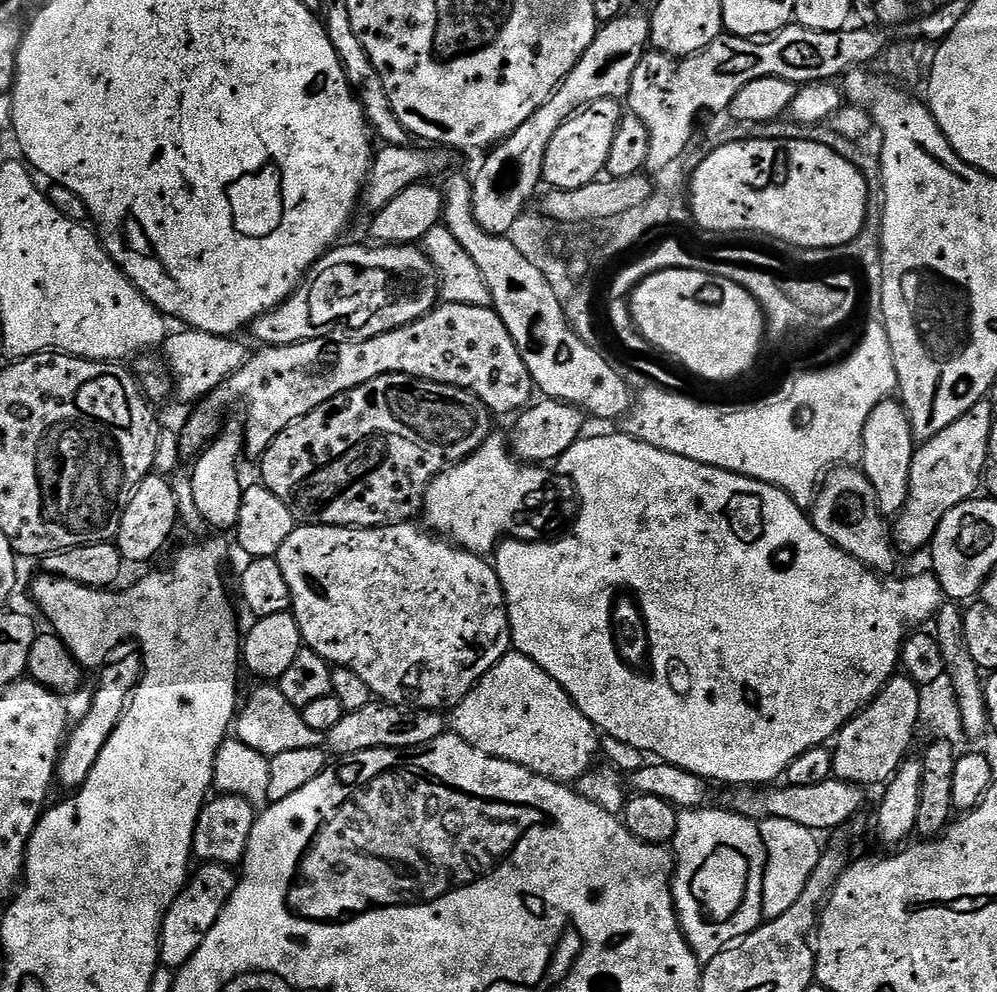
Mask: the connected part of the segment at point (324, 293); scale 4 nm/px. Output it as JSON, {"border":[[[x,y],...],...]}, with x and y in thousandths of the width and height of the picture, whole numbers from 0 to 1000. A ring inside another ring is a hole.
{"border":[[[353,246],[350,250],[334,249],[325,255],[309,272],[308,279],[300,290],[274,315],[263,317],[251,328],[265,349],[287,349],[308,343],[332,341],[338,345],[370,343],[387,337],[396,331],[422,323],[439,306],[439,279],[432,262],[420,249],[411,246],[386,246],[360,250]]]}

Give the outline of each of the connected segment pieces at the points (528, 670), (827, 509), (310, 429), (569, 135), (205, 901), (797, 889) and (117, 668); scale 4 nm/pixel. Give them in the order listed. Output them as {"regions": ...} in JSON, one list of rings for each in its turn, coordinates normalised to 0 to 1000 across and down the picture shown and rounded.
{"regions":[[[[517,655],[507,657],[506,662],[452,715],[451,721],[452,737],[473,754],[501,766],[516,768],[549,786],[559,786],[562,790],[573,791],[588,781],[595,773],[594,765],[602,754],[603,743],[599,734],[586,723],[584,716],[580,716],[568,696],[564,696],[564,692],[560,692],[560,688],[556,688],[556,683],[552,683],[544,671]]],[[[840,470],[825,481],[820,495],[812,509],[812,523],[820,534],[820,538],[828,541],[838,552],[846,554],[848,560],[856,560],[859,566],[868,573],[880,579],[895,579],[899,573],[900,553],[897,551],[896,541],[893,539],[893,532],[889,529],[888,521],[883,518],[883,511],[877,498],[877,490],[868,482],[866,475],[859,470]]],[[[387,377],[355,393],[331,401],[323,409],[311,413],[311,417],[301,419],[294,427],[287,429],[287,433],[277,439],[265,455],[265,459],[260,461],[259,484],[271,494],[271,498],[275,498],[287,508],[287,514],[291,514],[291,518],[295,518],[295,522],[302,529],[326,528],[332,532],[383,532],[386,528],[404,528],[422,519],[425,511],[425,495],[434,482],[449,472],[455,471],[456,468],[463,467],[466,462],[485,449],[485,445],[494,434],[493,423],[495,423],[494,416],[490,415],[488,409],[468,391],[456,391],[450,387],[420,383],[407,377]]],[[[617,101],[589,105],[559,131],[556,139],[552,139],[552,147],[546,156],[544,181],[547,186],[576,192],[580,188],[588,188],[607,172],[612,146],[616,143],[616,131],[620,131],[624,116],[622,107]]],[[[207,871],[198,876],[164,923],[164,934],[160,938],[160,972],[165,976],[180,978],[185,975],[199,954],[203,954],[203,950],[215,939],[219,925],[225,922],[225,914],[237,896],[239,883],[230,872]]],[[[774,825],[761,828],[761,832],[769,861],[764,891],[764,915],[766,927],[772,928],[783,924],[803,904],[812,881],[820,871],[824,851],[823,848],[820,849],[821,844],[816,839],[798,829]]],[[[120,650],[110,657],[107,669],[101,674],[100,679],[102,681],[95,691],[88,720],[73,731],[61,755],[56,786],[59,791],[61,789],[66,794],[72,794],[68,796],[79,795],[84,790],[90,776],[94,774],[94,768],[100,763],[102,753],[117,734],[133,698],[140,689],[140,682],[143,681],[143,662],[133,650]]]]}

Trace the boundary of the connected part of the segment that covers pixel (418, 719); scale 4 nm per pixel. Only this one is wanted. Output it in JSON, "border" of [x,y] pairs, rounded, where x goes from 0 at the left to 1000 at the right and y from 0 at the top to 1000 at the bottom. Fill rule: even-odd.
{"border":[[[374,708],[363,712],[363,716],[346,718],[343,728],[335,732],[335,736],[327,739],[327,754],[334,758],[334,763],[340,764],[350,762],[356,758],[366,758],[376,754],[418,754],[435,744],[446,741],[447,726],[440,717],[437,716],[410,716],[408,714],[398,714],[392,710],[384,708]]]}

